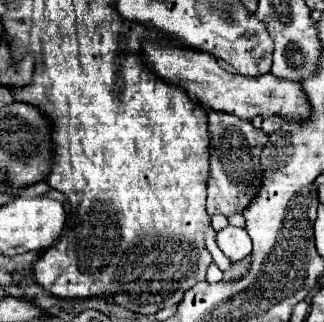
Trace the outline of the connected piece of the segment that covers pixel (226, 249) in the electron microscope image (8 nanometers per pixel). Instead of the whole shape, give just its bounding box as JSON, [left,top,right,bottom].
[217,226,251,262]

